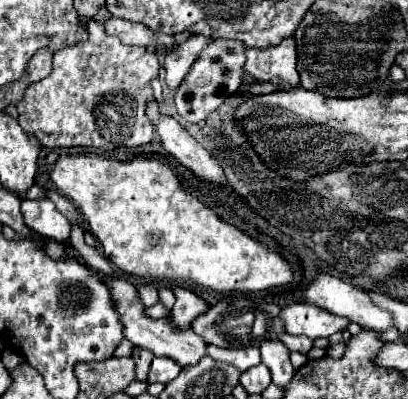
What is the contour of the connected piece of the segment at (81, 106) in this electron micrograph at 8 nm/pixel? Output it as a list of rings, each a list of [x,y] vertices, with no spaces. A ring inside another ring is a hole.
[[[98,21],[88,23],[90,39],[86,43],[78,43],[78,47],[64,47],[62,51],[54,53],[54,69],[52,73],[26,87],[24,99],[16,105],[18,107],[18,123],[26,133],[32,133],[44,147],[100,147],[106,151],[118,147],[138,147],[150,143],[154,137],[154,127],[146,119],[146,99],[152,99],[150,79],[158,75],[160,63],[156,53],[148,51],[146,47],[134,47],[120,43],[118,37],[110,37],[104,33],[104,27]]]

